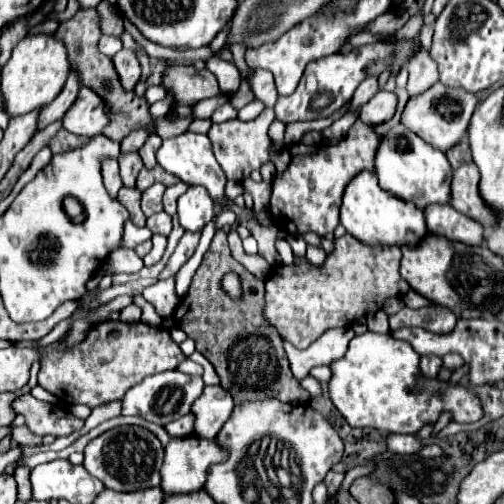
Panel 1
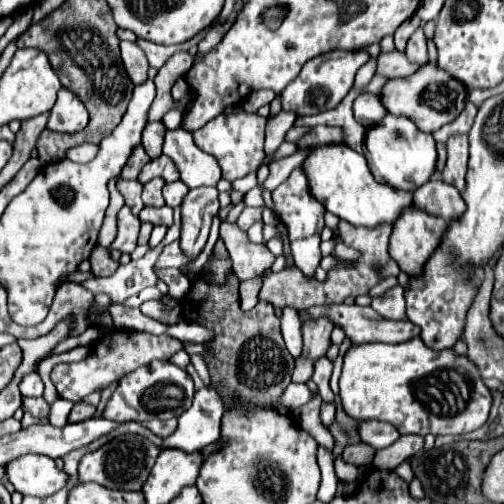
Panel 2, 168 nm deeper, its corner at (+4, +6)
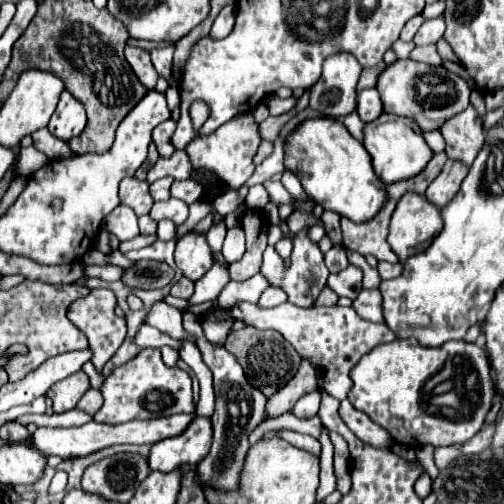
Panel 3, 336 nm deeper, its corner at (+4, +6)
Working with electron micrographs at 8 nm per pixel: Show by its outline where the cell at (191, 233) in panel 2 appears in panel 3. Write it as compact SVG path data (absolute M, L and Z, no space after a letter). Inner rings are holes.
M184 235L176 243L176 265L190 281L198 281L212 265L212 251L204 235Z

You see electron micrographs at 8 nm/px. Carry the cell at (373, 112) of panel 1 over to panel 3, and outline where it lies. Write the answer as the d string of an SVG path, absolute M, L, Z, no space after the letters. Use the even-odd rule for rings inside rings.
M364 89L358 93L358 107L356 107L360 119L364 123L370 123L382 115L382 101L376 89Z

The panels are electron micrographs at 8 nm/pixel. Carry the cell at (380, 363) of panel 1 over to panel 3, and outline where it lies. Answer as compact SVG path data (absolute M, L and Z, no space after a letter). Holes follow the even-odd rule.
M396 339L392 343L384 343L374 347L366 357L354 365L350 371L352 389L348 391L350 403L364 411L374 423L390 433L396 443L402 445L432 445L446 447L472 439L484 425L486 413L492 407L494 399L494 383L490 377L490 363L486 357L486 349L476 343L466 343L462 339L448 341L440 347L422 347L414 339Z

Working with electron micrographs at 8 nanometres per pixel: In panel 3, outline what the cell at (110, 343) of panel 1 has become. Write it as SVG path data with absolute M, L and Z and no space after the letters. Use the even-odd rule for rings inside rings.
M74 373L74 377L66 377L66 381L58 381L58 385L52 385L48 391L48 397L54 403L54 413L64 413L70 411L78 405L82 393L86 393L86 389L90 389L88 383L88 375L82 373Z

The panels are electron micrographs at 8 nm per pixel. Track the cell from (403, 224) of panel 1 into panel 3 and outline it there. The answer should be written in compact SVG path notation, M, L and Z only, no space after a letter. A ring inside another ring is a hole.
M306 119L284 141L284 167L294 173L314 203L336 211L354 223L370 221L386 203L384 183L376 177L370 155L336 119Z

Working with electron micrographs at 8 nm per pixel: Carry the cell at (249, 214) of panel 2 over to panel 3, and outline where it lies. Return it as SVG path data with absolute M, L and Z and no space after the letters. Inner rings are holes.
M242 227L228 229L222 253L224 253L228 263L242 259L242 255L244 255L244 231L242 231Z

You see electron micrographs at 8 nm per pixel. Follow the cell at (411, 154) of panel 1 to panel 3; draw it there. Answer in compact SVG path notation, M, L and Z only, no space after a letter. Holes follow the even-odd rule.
M382 113L376 121L364 125L362 145L366 147L366 151L372 157L374 173L384 183L394 183L394 181L402 181L406 177L418 175L434 155L432 149L426 145L424 137L422 137L422 131L418 129L414 119L398 117L398 115L386 115L386 113Z

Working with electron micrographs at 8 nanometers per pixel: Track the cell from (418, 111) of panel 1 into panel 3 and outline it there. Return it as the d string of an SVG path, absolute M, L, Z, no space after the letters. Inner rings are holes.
M398 59L388 65L378 75L376 91L380 93L384 113L410 117L418 123L422 131L440 129L444 121L466 109L466 105L470 103L470 87L462 77L450 73L444 67L434 67L412 59Z

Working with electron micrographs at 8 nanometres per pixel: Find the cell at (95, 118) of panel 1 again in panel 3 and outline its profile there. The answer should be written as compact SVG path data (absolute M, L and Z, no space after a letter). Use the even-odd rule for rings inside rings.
M64 91L60 97L60 103L48 123L48 131L58 139L68 141L68 139L80 135L84 127L86 127L84 105L80 101L76 101L70 93Z

